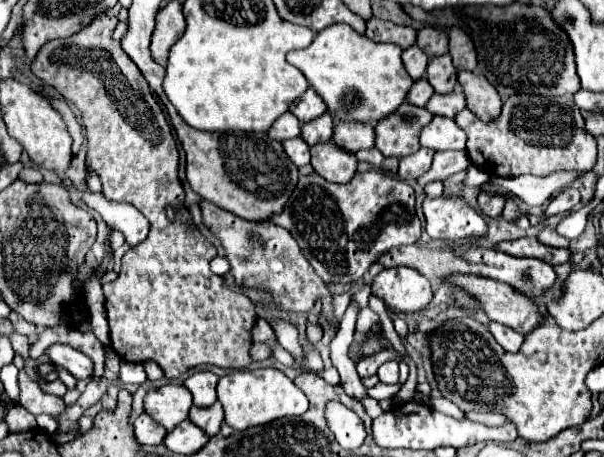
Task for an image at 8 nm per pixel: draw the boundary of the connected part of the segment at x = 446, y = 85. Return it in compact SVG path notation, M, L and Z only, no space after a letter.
M441 55L429 61L427 79L435 93L451 93L457 87L457 69L453 67L449 55Z

